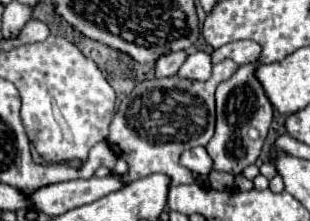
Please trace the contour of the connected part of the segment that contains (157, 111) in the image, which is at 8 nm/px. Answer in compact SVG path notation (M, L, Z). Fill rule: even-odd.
M224 60L214 66L212 76L206 82L186 80L180 76L154 78L140 82L130 96L126 96L110 124L108 144L112 152L128 162L128 178L140 180L154 172L166 174L172 178L172 186L184 182L196 182L192 172L178 164L178 158L184 150L194 146L204 146L214 134L214 92L216 86L228 80L238 70L238 64Z

